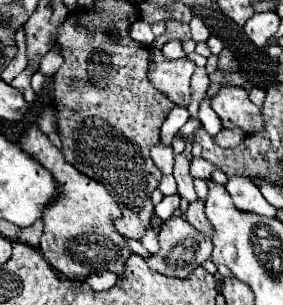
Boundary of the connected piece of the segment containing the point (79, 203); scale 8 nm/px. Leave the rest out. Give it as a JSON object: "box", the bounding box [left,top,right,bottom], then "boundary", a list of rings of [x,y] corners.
{"box":[19,124,131,278],"boundary":[[[31,124],[19,140],[19,146],[27,150],[31,158],[35,158],[41,166],[45,166],[55,182],[57,182],[57,198],[53,198],[51,206],[43,210],[45,232],[41,236],[39,250],[47,258],[47,262],[67,278],[83,278],[93,272],[113,272],[121,274],[127,256],[131,254],[123,236],[115,230],[113,220],[121,216],[117,202],[105,190],[103,184],[93,178],[81,174],[69,162],[65,162],[59,148],[55,148],[47,134],[39,130],[37,124]]]}

